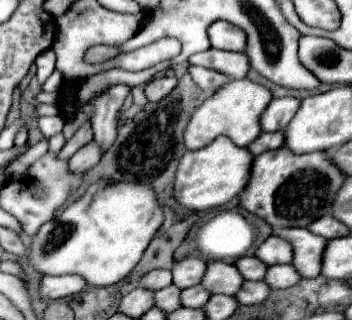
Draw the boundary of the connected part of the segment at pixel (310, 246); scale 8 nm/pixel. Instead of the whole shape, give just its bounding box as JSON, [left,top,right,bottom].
[278,227,328,279]

